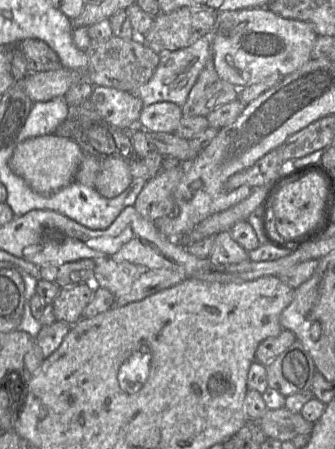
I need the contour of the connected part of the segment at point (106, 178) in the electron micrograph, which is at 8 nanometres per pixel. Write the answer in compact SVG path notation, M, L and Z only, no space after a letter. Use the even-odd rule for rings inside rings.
M108 157L101 160L101 169L94 189L105 198L114 198L134 183L126 160Z

